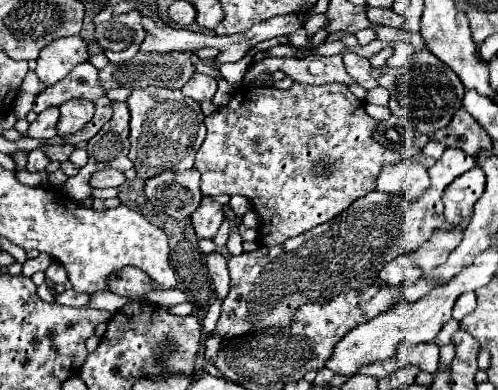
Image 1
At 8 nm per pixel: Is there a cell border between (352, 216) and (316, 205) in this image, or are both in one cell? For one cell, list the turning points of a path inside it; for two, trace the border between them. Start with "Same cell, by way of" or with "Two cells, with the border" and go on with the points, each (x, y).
Two cells, with the border (293, 237), (308, 232), (308, 230), (328, 222), (328, 220), (332, 220), (332, 218), (346, 210), (354, 200), (364, 197), (368, 192), (375, 189)

